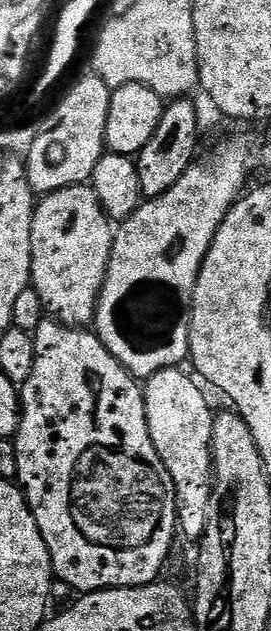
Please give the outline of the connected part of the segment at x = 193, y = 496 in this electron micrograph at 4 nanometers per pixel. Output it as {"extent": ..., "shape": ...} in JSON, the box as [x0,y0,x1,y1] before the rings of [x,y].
{"extent":[145,367,216,543],"shape":[[[182,367],[161,369],[156,375],[145,378],[146,418],[156,455],[160,455],[164,467],[168,467],[168,475],[172,475],[174,480],[178,500],[178,525],[181,532],[182,529],[186,532],[188,540],[198,543],[206,533],[210,496],[214,493],[216,413],[215,410],[210,410],[207,390],[184,370]]]}

